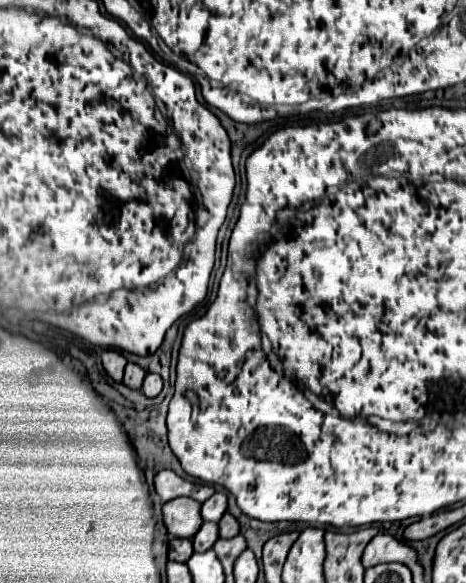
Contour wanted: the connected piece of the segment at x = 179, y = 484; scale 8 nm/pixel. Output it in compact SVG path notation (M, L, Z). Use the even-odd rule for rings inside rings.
M172 470L158 472L154 476L154 486L156 486L156 494L160 496L162 502L180 498L180 496L188 496L188 498L194 498L198 502L204 502L216 492L216 488L212 484L194 484L190 480L180 478Z

